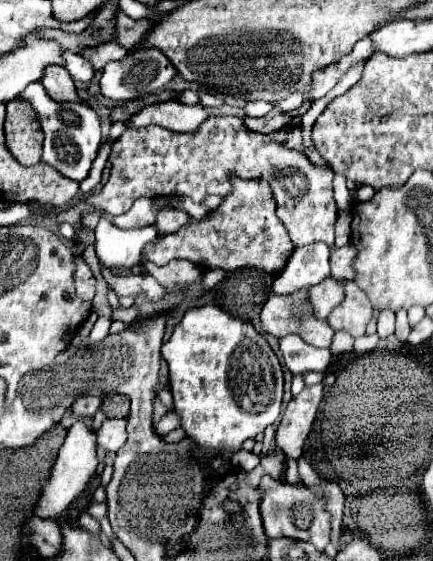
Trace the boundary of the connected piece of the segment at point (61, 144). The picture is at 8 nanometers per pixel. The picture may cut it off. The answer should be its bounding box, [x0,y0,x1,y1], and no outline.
[20,82,100,182]

